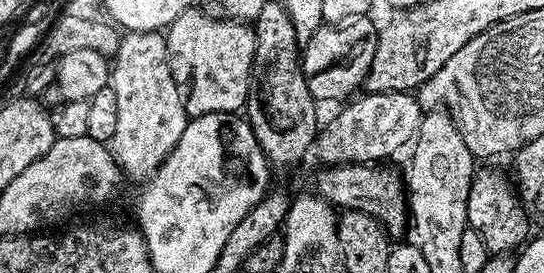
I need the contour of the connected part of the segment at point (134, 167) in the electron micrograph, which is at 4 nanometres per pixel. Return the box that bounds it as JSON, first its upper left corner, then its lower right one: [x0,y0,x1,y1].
[107,32,191,178]

